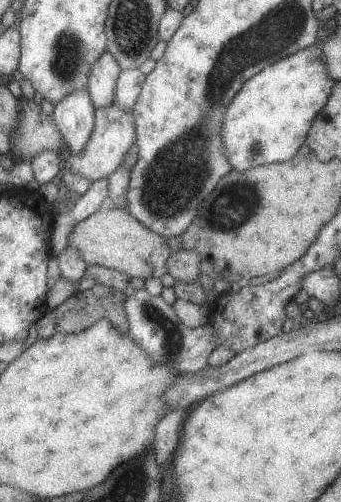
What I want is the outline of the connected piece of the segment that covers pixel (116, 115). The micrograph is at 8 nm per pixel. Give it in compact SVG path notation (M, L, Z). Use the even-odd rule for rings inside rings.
M110 104L103 108L96 108L94 117L93 130L84 149L76 155L63 154L65 165L90 182L99 180L101 177L108 177L121 165L126 152L135 141L135 125L130 110L122 109L116 104Z

